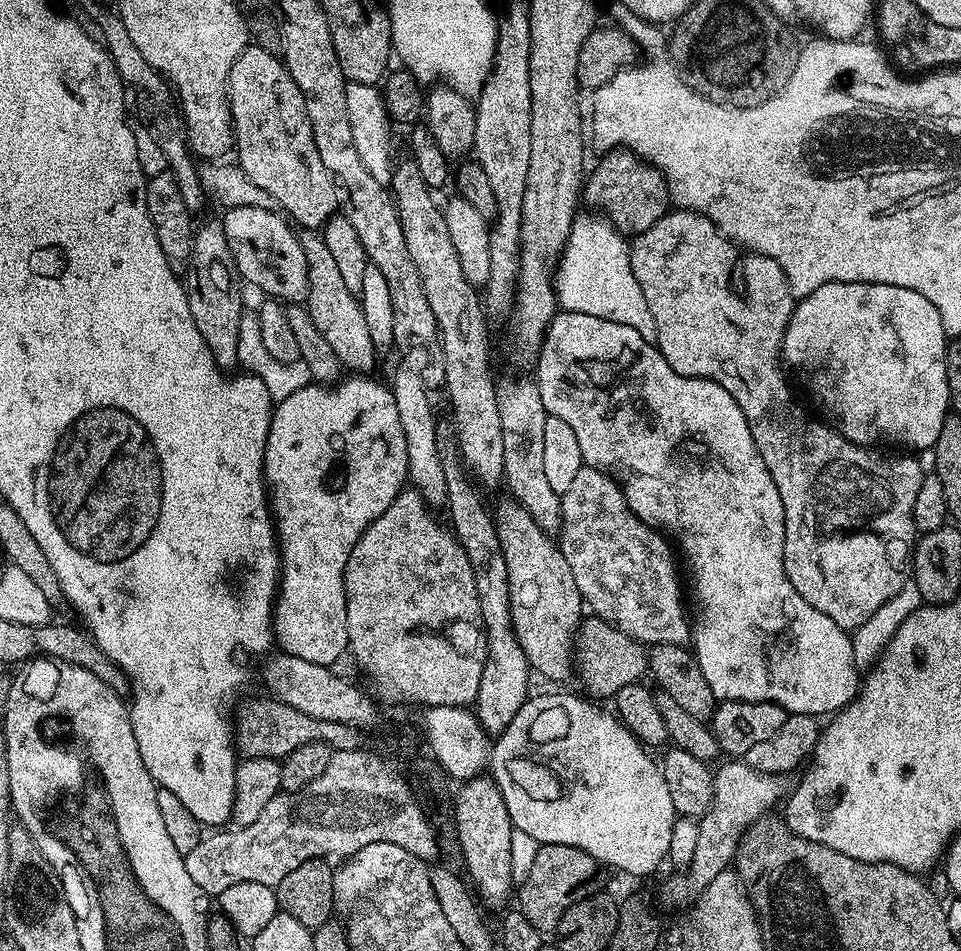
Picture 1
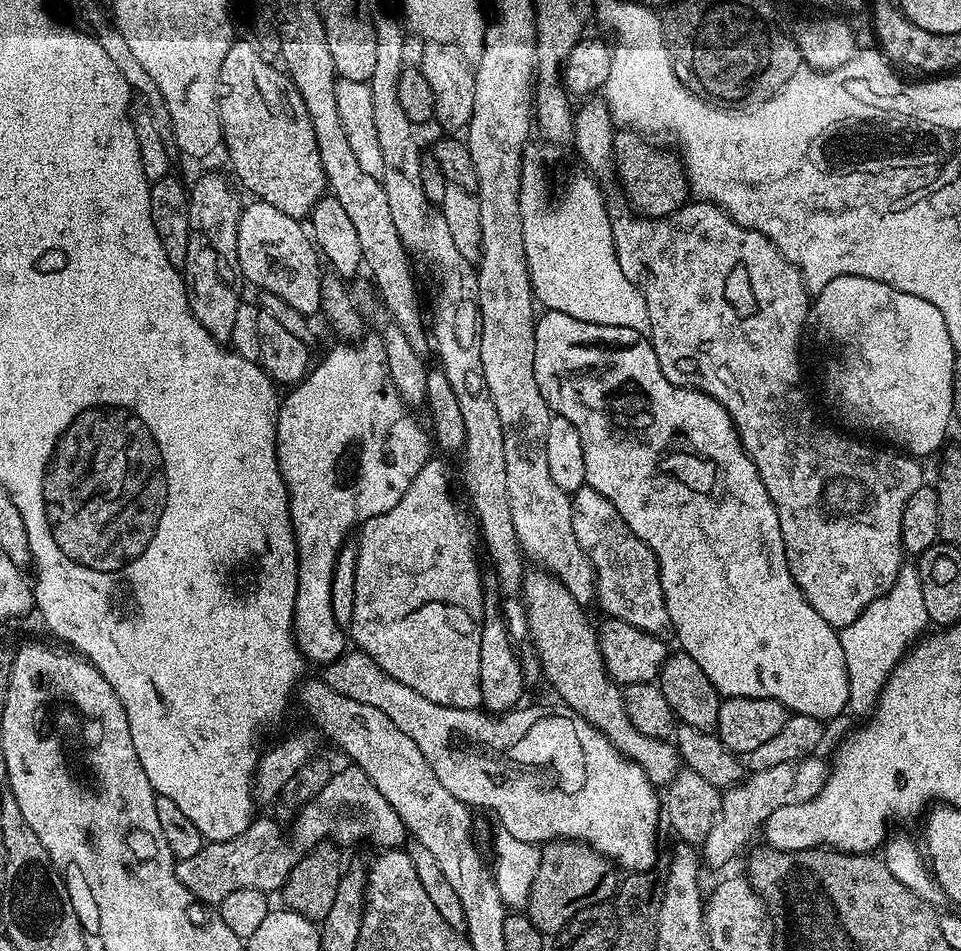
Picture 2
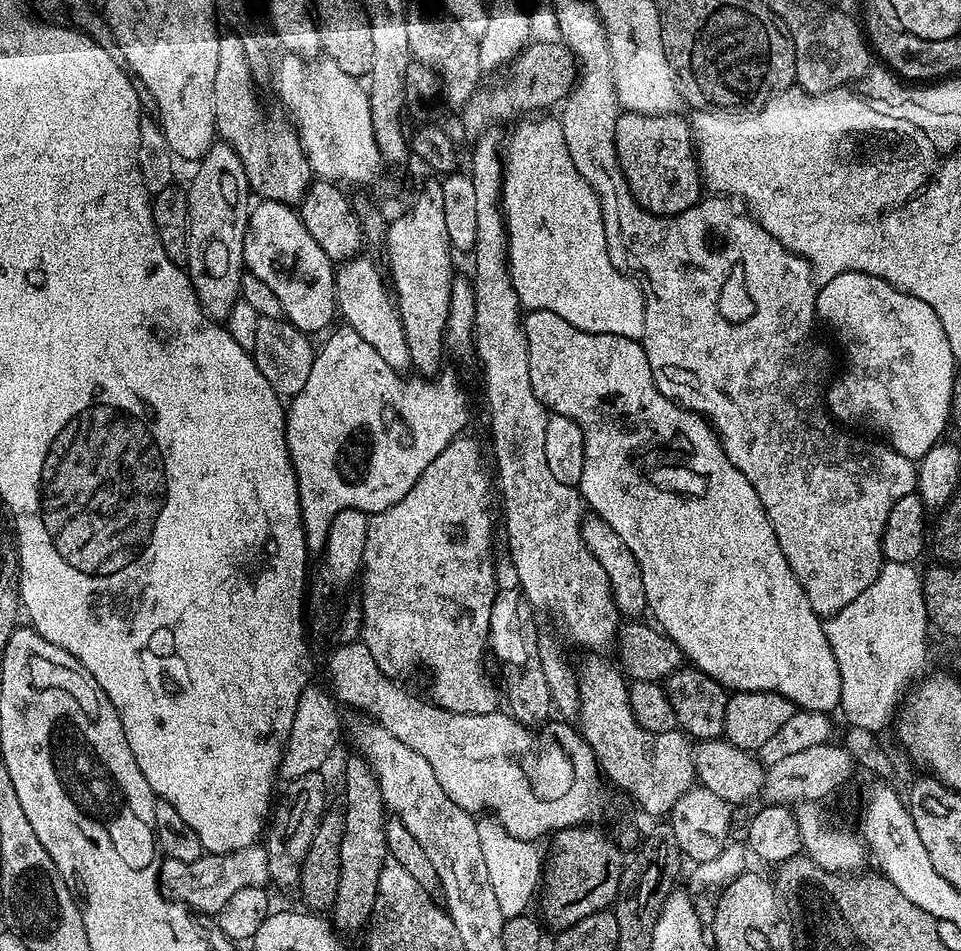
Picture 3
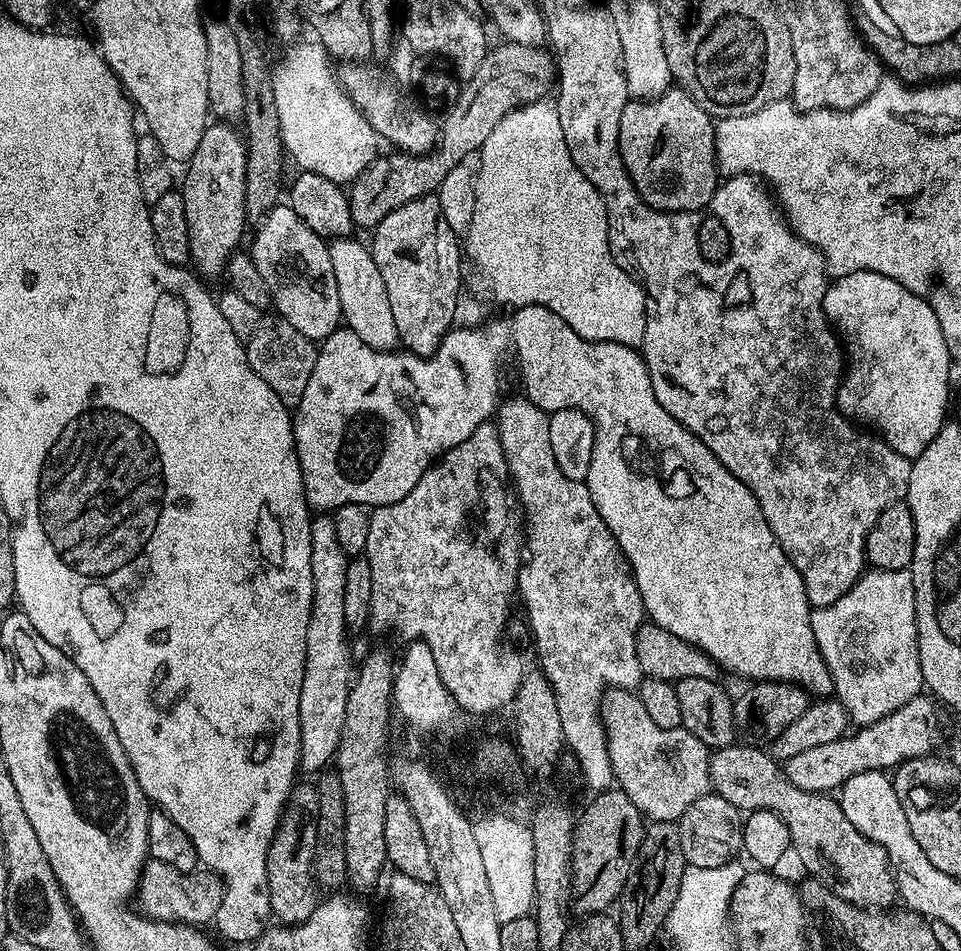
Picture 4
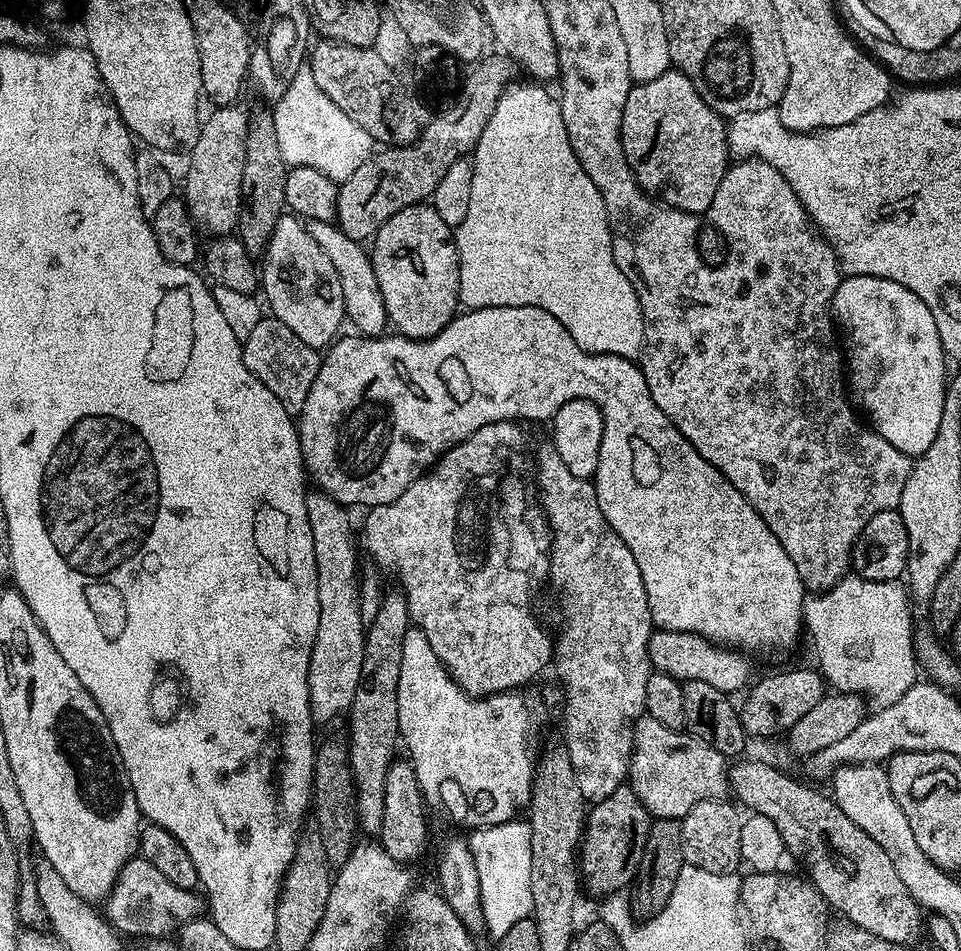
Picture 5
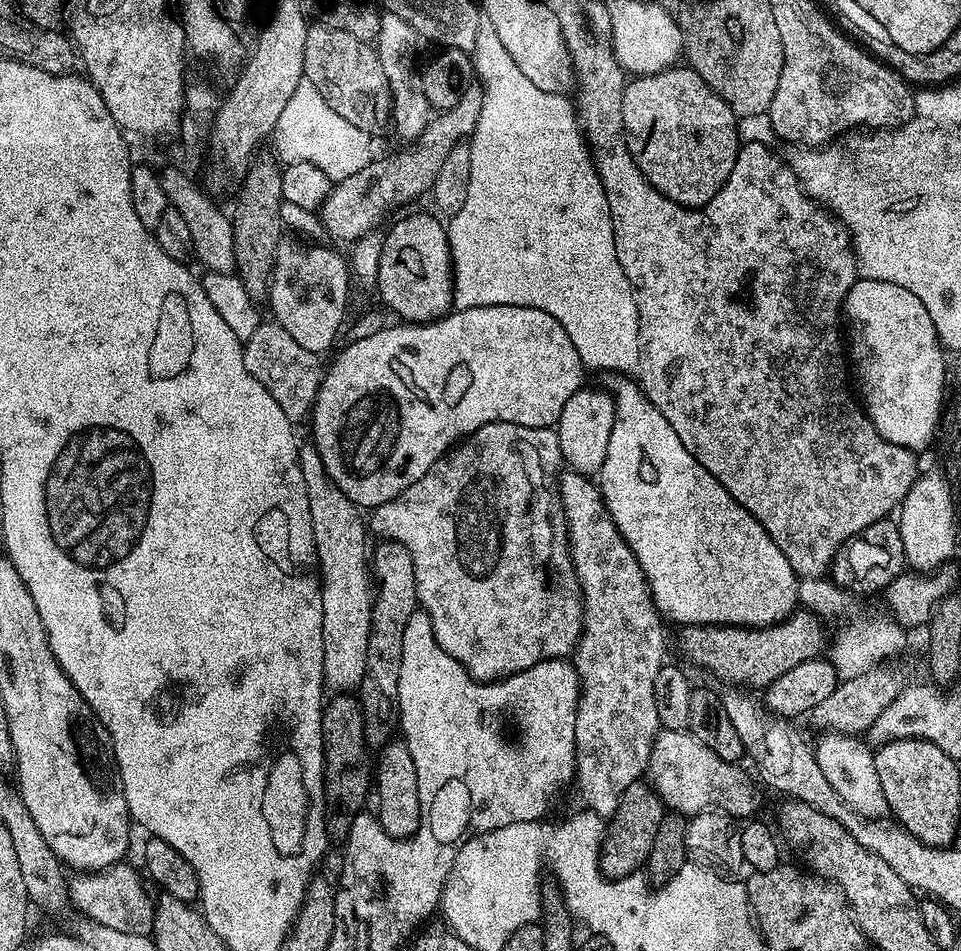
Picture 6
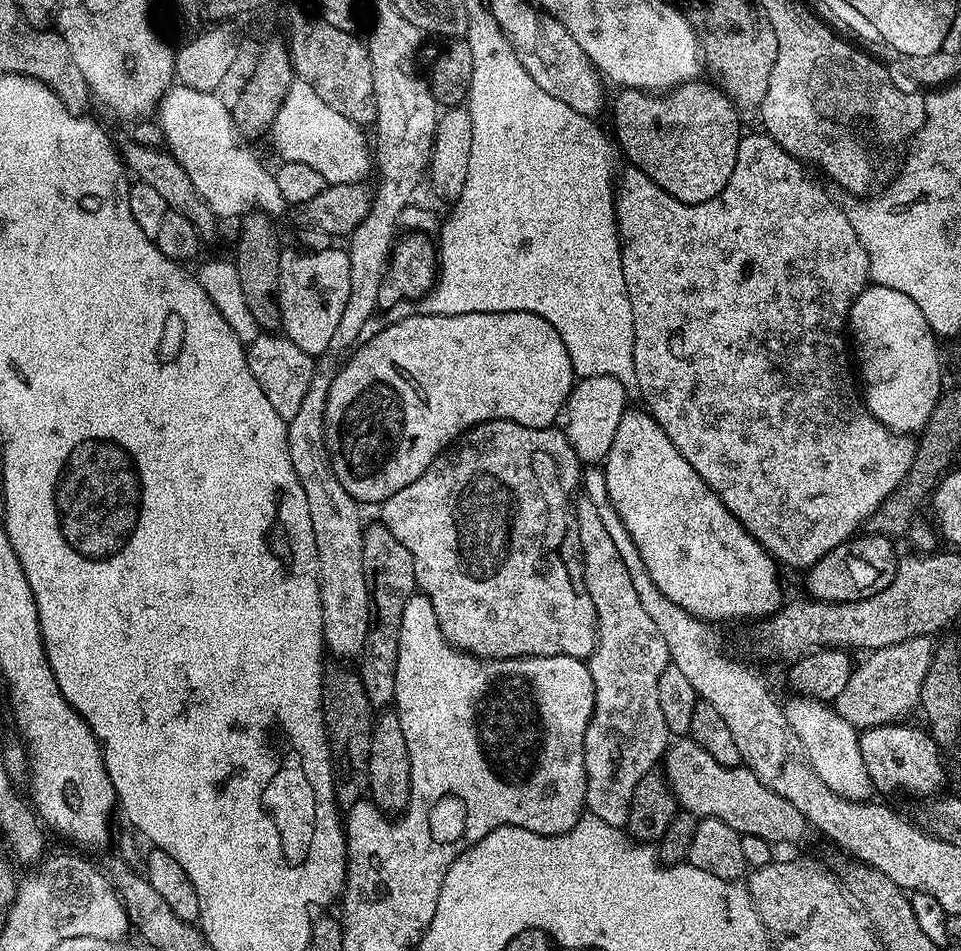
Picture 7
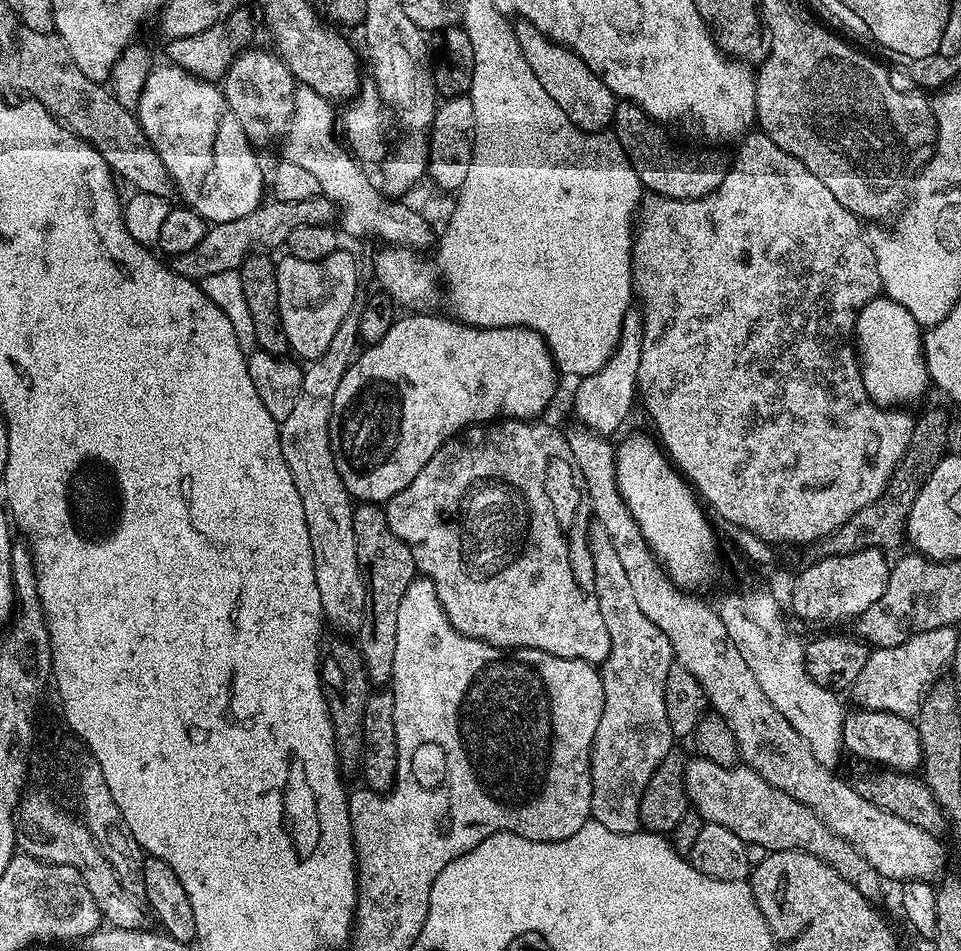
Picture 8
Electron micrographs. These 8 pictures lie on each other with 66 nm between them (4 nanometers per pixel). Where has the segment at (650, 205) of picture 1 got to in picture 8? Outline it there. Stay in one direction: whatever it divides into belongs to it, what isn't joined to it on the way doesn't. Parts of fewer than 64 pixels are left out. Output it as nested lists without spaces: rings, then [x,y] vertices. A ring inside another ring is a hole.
[[[617,103],[610,128],[622,150],[626,150],[641,185],[649,193],[675,200],[697,200],[710,194],[722,182],[726,171],[723,163],[720,165],[716,160],[699,160],[696,156],[683,156],[675,152],[656,129],[659,128],[657,121],[644,113],[637,104]]]

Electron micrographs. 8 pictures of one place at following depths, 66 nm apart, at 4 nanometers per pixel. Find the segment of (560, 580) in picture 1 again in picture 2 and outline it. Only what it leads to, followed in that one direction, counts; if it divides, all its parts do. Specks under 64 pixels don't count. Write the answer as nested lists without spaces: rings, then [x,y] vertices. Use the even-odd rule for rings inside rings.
[[[543,570],[534,571],[525,571],[522,601],[528,613],[530,644],[540,659],[543,679],[552,683],[567,707],[586,718],[627,760],[642,766],[652,784],[668,785],[682,767],[675,743],[646,738],[646,734],[634,730],[630,718],[626,718],[621,685],[608,677],[597,629],[588,621],[585,609],[555,576]]]

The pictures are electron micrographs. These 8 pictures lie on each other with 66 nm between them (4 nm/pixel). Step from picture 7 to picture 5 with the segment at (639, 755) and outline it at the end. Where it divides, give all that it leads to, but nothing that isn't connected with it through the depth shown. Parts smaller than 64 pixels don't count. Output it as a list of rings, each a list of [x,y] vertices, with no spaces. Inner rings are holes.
[[[550,442],[536,452],[536,464],[534,460],[534,484],[538,489],[540,506],[544,515],[548,517],[548,524],[552,527],[552,551],[550,553],[550,565],[552,564],[552,584],[560,595],[560,612],[564,615],[564,625],[560,628],[560,637],[554,640],[554,669],[560,675],[560,684],[564,687],[564,740],[562,747],[568,751],[570,766],[574,766],[574,774],[578,778],[578,790],[582,790],[582,798],[586,802],[597,804],[602,798],[610,798],[614,790],[618,790],[628,780],[628,767],[632,761],[632,733],[634,725],[641,716],[645,715],[646,706],[646,682],[654,669],[648,657],[648,643],[654,631],[650,606],[646,598],[646,586],[642,586],[642,573],[638,571],[638,562],[634,562],[634,554],[630,554],[630,546],[614,534],[614,526],[606,522],[602,515],[602,506],[598,506],[598,494],[596,485],[592,480],[583,480],[575,474],[570,474],[570,469],[563,464],[562,458],[558,458],[558,450]]]

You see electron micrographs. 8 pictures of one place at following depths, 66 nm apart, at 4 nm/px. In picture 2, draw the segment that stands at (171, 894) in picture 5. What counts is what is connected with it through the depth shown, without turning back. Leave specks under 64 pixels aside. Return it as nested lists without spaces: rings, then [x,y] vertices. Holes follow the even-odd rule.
[[[347,766],[333,771],[332,776],[318,790],[318,794],[306,802],[291,821],[292,833],[288,840],[280,833],[280,828],[272,820],[253,819],[252,824],[242,834],[227,838],[216,838],[205,843],[194,858],[186,858],[176,865],[176,876],[192,892],[201,905],[220,905],[235,892],[249,894],[279,893],[288,880],[290,870],[306,852],[311,852],[317,844],[329,840],[337,846],[356,844],[359,840],[369,840],[380,850],[396,850],[406,840],[406,829],[400,815],[391,802],[379,792],[368,775],[361,768]]]

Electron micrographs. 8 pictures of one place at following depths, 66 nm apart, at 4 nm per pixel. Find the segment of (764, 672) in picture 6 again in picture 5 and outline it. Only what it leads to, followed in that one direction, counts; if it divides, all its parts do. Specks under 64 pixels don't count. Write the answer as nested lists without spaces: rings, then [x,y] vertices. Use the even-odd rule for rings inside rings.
[[[665,628],[653,631],[648,643],[648,657],[655,671],[670,674],[670,678],[681,682],[685,680],[707,682],[710,686],[729,694],[736,694],[739,688],[747,689],[753,679],[752,664],[748,661],[751,659],[743,651],[715,644],[712,640],[693,632]]]

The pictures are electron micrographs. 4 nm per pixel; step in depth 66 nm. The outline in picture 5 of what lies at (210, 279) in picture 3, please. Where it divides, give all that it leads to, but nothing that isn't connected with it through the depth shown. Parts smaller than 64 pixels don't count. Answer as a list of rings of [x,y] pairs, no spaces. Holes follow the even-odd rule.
[[[216,106],[213,112],[203,117],[200,133],[190,149],[192,156],[188,160],[188,177],[184,180],[182,199],[188,205],[188,213],[201,229],[212,234],[228,234],[235,229],[240,218],[242,202],[242,166],[246,162],[246,134],[248,133],[249,113],[243,112],[240,106]]]

